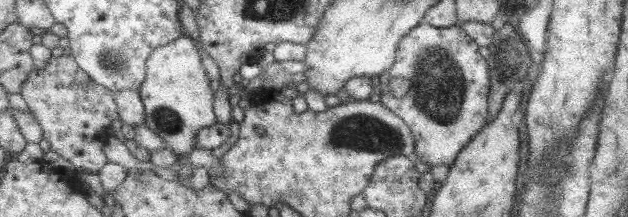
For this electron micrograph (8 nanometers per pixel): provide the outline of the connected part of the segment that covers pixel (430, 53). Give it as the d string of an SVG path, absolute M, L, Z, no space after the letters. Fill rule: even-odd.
M421 22L402 37L394 65L380 76L380 102L409 125L414 138L415 163L424 162L431 167L442 164L451 166L461 147L464 147L488 123L490 84L486 58L481 56L479 46L470 38L461 24L437 28L427 22ZM391 77L411 80L409 94L406 93L400 98L393 97L388 87L388 80Z

